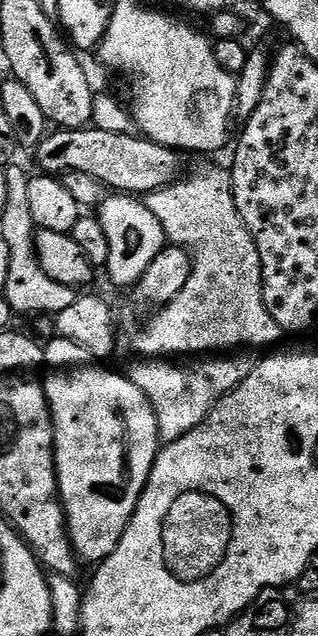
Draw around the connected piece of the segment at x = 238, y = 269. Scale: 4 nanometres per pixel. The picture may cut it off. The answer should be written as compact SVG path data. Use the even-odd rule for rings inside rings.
M228 168L225 169L201 169L198 173L193 173L182 176L180 179L173 182L172 185L163 187L154 193L144 194L143 197L145 206L151 211L151 215L155 215L155 219L159 219L159 223L163 227L166 238L172 244L182 245L184 249L188 249L191 254L193 269L189 273L187 279L187 287L183 287L183 291L179 291L179 295L173 301L173 304L166 305L163 309L158 309L152 314L149 326L142 331L137 337L137 353L141 358L134 363L130 369L127 369L127 376L130 381L135 383L135 387L139 387L139 391L143 391L143 395L147 395L147 399L153 404L153 409L157 413L157 426L159 427L159 438L162 442L177 441L183 435L187 435L195 427L199 427L199 423L205 421L205 416L213 406L231 392L240 381L251 372L254 366L252 360L245 361L245 357L241 353L245 353L248 349L265 349L278 344L277 336L279 330L273 321L269 319L269 312L263 303L263 295L261 294L261 264L259 263L259 251L255 247L252 235L247 231L247 227L243 223L243 219L239 215L239 211L235 207L235 195L233 194L233 174Z

